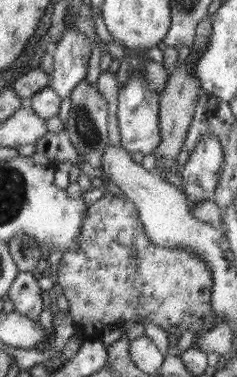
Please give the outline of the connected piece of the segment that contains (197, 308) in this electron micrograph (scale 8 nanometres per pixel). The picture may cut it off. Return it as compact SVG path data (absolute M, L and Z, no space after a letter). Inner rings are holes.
M106 193L100 200L94 202L94 204L88 205L85 210L83 218L83 225L79 237L77 238L77 244L75 247L68 249L62 255L60 264L58 265L58 282L62 287L64 296L67 298L70 305L69 315L75 323L75 333L82 336L83 341L101 341L103 332L106 327L110 325L116 325L116 323L128 323L128 321L135 320L148 320L150 323L154 323L160 326L164 331L170 333L176 340L180 340L182 334L190 330L194 334L204 334L209 332L216 326L216 314L212 310L211 294L213 287L213 276L210 267L204 259L201 259L194 251L183 249L180 247L161 247L156 243L153 243L143 229L143 224L139 219L137 208L132 201L129 201L126 197L111 195Z

